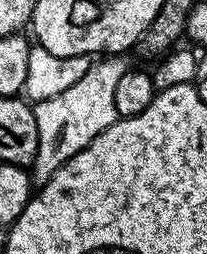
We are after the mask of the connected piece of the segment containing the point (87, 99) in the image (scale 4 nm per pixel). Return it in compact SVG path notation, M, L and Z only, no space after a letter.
M122 53L99 58L91 62L88 73L84 73L76 85L64 89L64 93L56 93L56 97L40 99L33 104L38 134L38 148L32 164L32 183L35 188L44 186L73 155L80 153L80 149L104 133L104 129L118 122L116 85L120 77L124 77L124 73L132 67L126 58Z

